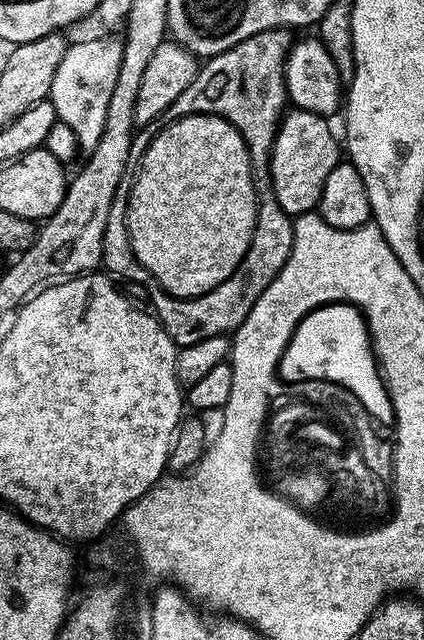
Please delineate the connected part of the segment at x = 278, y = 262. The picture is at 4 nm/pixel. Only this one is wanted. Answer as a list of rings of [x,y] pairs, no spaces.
[[[271,29],[262,31],[258,35],[250,35],[242,43],[230,47],[230,51],[222,51],[217,57],[209,57],[199,66],[196,78],[170,103],[166,117],[169,122],[174,122],[180,117],[190,116],[192,113],[219,114],[229,121],[242,135],[245,145],[249,149],[249,157],[252,160],[252,175],[256,187],[257,221],[253,231],[253,239],[245,257],[237,265],[237,269],[224,282],[218,283],[210,291],[206,291],[200,297],[178,298],[172,297],[163,291],[156,291],[152,297],[151,308],[155,316],[160,318],[161,325],[170,335],[170,339],[176,346],[198,343],[198,339],[207,337],[222,337],[235,333],[236,328],[250,315],[250,307],[258,303],[262,291],[270,287],[272,280],[282,271],[286,259],[290,259],[290,251],[294,243],[294,227],[292,226],[293,214],[282,211],[278,199],[272,190],[272,176],[268,170],[268,160],[272,158],[272,144],[276,138],[276,132],[280,126],[280,119],[286,112],[289,104],[288,88],[284,82],[284,64],[288,62],[288,52],[292,49],[294,37],[287,29]]]

